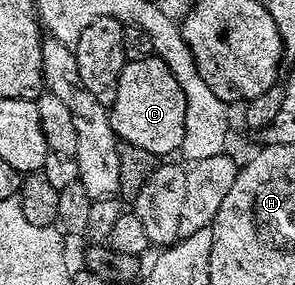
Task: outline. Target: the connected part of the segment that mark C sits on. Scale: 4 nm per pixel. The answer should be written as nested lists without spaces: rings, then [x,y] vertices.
[[[152,54],[149,58],[129,60],[123,65],[121,78],[117,82],[117,98],[109,109],[111,125],[116,137],[124,144],[141,146],[141,150],[149,150],[156,158],[167,158],[170,152],[178,153],[185,138],[185,94],[181,94],[181,86],[177,86],[177,78],[173,78],[173,70],[165,66],[159,57]]]

